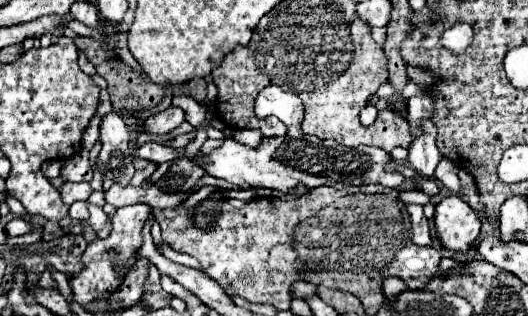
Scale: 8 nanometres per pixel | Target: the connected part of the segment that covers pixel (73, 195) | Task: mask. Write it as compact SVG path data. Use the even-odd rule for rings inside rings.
M68 181L68 183L64 183L64 185L60 187L60 195L62 195L62 199L64 199L66 205L72 205L72 203L78 201L78 199L88 199L90 193L92 193L90 183L78 185L78 183L70 183L70 181Z

